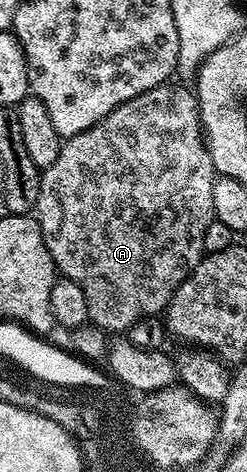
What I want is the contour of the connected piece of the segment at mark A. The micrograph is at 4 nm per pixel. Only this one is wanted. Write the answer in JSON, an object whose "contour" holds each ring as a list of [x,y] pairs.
{"contour":[[[167,81],[156,89],[148,89],[132,97],[132,101],[124,101],[124,105],[112,109],[108,117],[92,125],[92,129],[84,129],[84,133],[76,133],[65,140],[60,149],[60,157],[56,157],[52,165],[44,168],[41,177],[36,218],[42,230],[44,245],[48,245],[48,253],[52,257],[57,274],[80,285],[80,289],[84,292],[84,301],[88,301],[90,323],[107,333],[113,331],[126,333],[132,325],[136,325],[136,321],[161,316],[178,286],[192,274],[198,262],[202,260],[204,229],[208,229],[208,225],[215,218],[212,209],[212,185],[216,172],[202,134],[202,122],[198,119],[197,94],[191,88],[189,91],[186,87],[177,87],[174,81]]]}

